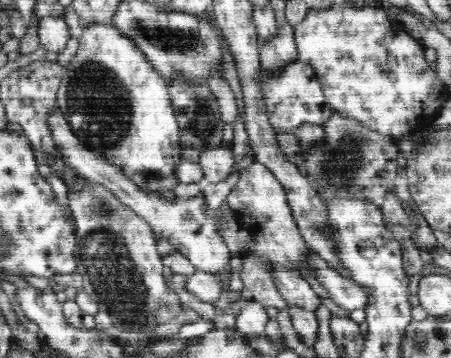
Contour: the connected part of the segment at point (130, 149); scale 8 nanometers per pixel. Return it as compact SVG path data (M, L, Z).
M92 21L91 26L82 32L81 46L67 66L68 73L62 77L57 91L56 106L69 121L69 126L84 150L94 150L107 158L109 165L132 176L143 174L147 178L141 191L155 197L172 196L180 184L176 169L182 162L181 143L179 143L179 123L175 111L171 110L172 102L169 83L150 63L145 55L134 44L130 37L123 36L118 28L99 26L99 21Z

